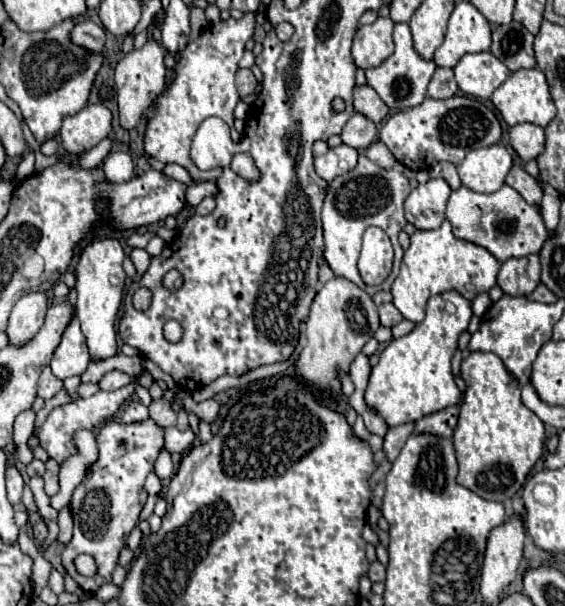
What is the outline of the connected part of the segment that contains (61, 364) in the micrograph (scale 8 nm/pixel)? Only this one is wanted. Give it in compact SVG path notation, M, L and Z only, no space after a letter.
M73 317L73 321L69 323L69 327L63 333L63 339L61 339L57 351L53 353L49 367L55 373L55 377L59 377L63 381L67 377L83 375L87 365L89 365L87 343L83 341L83 333L81 333L77 317Z

